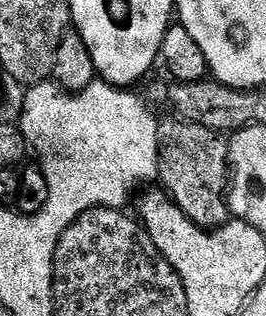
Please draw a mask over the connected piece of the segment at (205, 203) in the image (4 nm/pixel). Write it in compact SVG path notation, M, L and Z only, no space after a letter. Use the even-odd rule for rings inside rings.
M178 117L163 119L159 125L159 177L162 190L171 196L198 227L222 227L232 218L227 203L229 190L228 140L222 134Z

